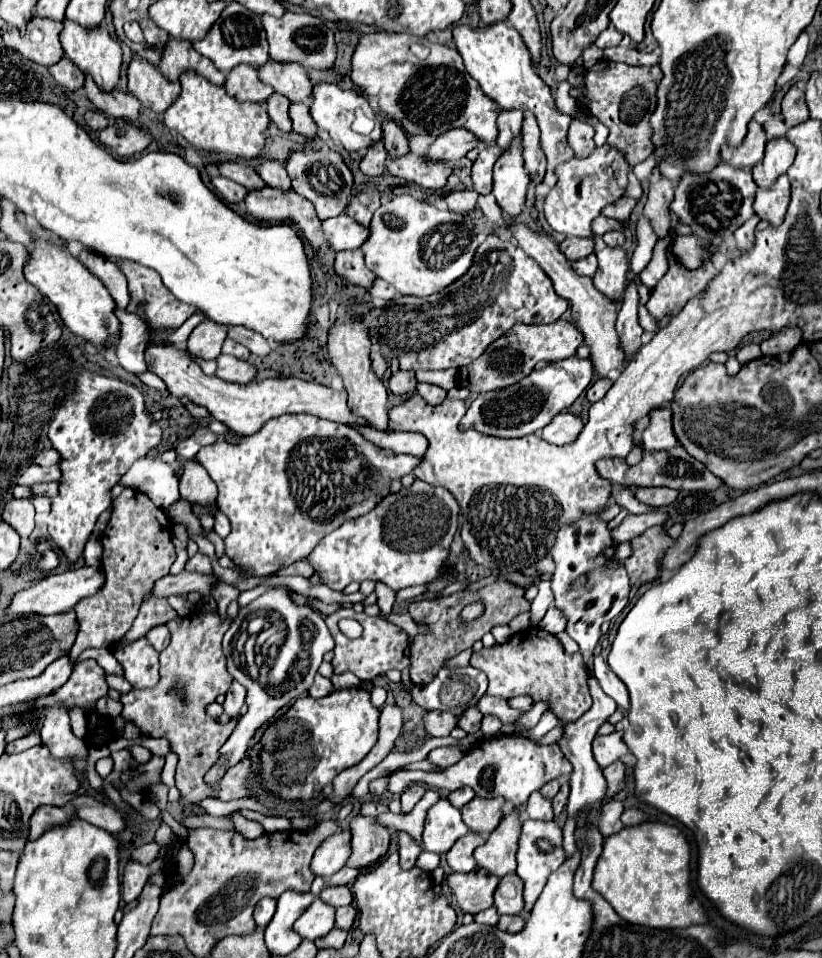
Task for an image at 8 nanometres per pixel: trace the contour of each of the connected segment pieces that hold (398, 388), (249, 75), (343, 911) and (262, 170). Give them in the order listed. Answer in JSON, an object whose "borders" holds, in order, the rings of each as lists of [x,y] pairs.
{"borders":[[[[398,370],[390,376],[390,384],[388,388],[398,394],[398,396],[406,396],[406,394],[412,394],[416,390],[416,376],[414,372],[404,372],[404,370]]],[[[240,64],[236,68],[232,68],[228,74],[226,74],[226,82],[224,82],[224,88],[226,92],[240,100],[240,102],[246,102],[246,100],[252,100],[252,102],[264,102],[268,98],[268,94],[272,94],[272,86],[264,84],[260,78],[258,78],[258,72],[254,66],[248,66],[248,64]]],[[[354,904],[350,906],[342,906],[342,908],[336,908],[336,928],[340,930],[350,930],[354,920],[358,916],[358,910]]],[[[274,158],[262,160],[256,166],[256,172],[268,186],[274,186],[274,188],[280,188],[280,190],[288,190],[292,186],[282,160],[274,160]]]]}

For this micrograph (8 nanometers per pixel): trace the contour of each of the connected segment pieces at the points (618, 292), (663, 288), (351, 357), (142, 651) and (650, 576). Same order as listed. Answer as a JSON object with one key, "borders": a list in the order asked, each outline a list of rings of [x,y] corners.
{"borders":[[[[596,238],[598,256],[598,270],[594,274],[594,286],[610,300],[616,300],[624,294],[626,288],[626,272],[628,272],[628,256],[624,248],[610,248],[604,244],[602,238]]],[[[678,262],[672,264],[664,278],[652,290],[652,296],[646,304],[648,312],[660,322],[670,320],[684,308],[690,298],[700,294],[700,290],[704,290],[704,286],[716,274],[718,270],[712,264],[702,266],[700,270],[684,270],[684,266],[680,266]]],[[[348,318],[344,322],[334,322],[328,332],[328,352],[334,368],[344,376],[344,386],[348,390],[348,406],[354,414],[360,414],[370,422],[372,428],[384,428],[388,424],[388,390],[376,378],[370,366],[370,338],[368,328],[358,318]]],[[[144,638],[134,642],[114,642],[108,646],[114,658],[124,668],[124,678],[132,688],[152,688],[158,682],[158,652]]],[[[660,526],[648,528],[642,536],[632,540],[634,554],[628,560],[622,560],[622,562],[628,570],[630,582],[634,586],[640,586],[640,584],[644,584],[648,580],[654,580],[658,576],[660,560],[664,556],[664,550],[672,542],[674,540]]]]}

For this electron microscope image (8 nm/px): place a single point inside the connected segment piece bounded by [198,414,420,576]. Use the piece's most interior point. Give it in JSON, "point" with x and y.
{"point":[300,477]}

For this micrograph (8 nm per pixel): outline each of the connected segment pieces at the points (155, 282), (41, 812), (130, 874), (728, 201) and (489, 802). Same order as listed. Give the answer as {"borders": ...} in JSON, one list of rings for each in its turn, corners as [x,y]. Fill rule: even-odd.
{"borders":[[[[124,260],[120,264],[120,270],[128,278],[128,290],[130,290],[130,304],[128,304],[126,312],[138,314],[148,324],[150,330],[176,330],[176,328],[180,328],[196,312],[194,306],[188,306],[188,304],[180,302],[164,286],[164,282],[160,280],[160,274],[156,274],[156,270],[138,266],[136,262],[130,262],[130,260]],[[140,304],[142,304],[142,308],[140,308]]],[[[40,806],[30,818],[30,836],[28,836],[28,840],[36,840],[46,828],[50,828],[54,824],[64,824],[64,822],[68,822],[68,814],[64,812],[64,808]]],[[[154,860],[148,866],[142,866],[138,862],[130,862],[124,870],[124,876],[122,876],[122,898],[124,898],[124,902],[134,902],[140,896],[144,884],[148,882],[150,874],[156,874],[158,870],[162,870],[162,864],[158,864],[158,860]]],[[[720,162],[716,170],[710,170],[706,174],[686,172],[674,192],[674,200],[670,202],[670,208],[678,214],[682,222],[686,222],[692,232],[700,238],[726,238],[732,236],[734,230],[738,230],[746,218],[754,214],[754,194],[756,194],[756,182],[752,180],[752,174],[744,168],[730,166],[726,162]]],[[[474,798],[462,808],[464,824],[478,834],[490,834],[502,818],[504,798]]]]}

